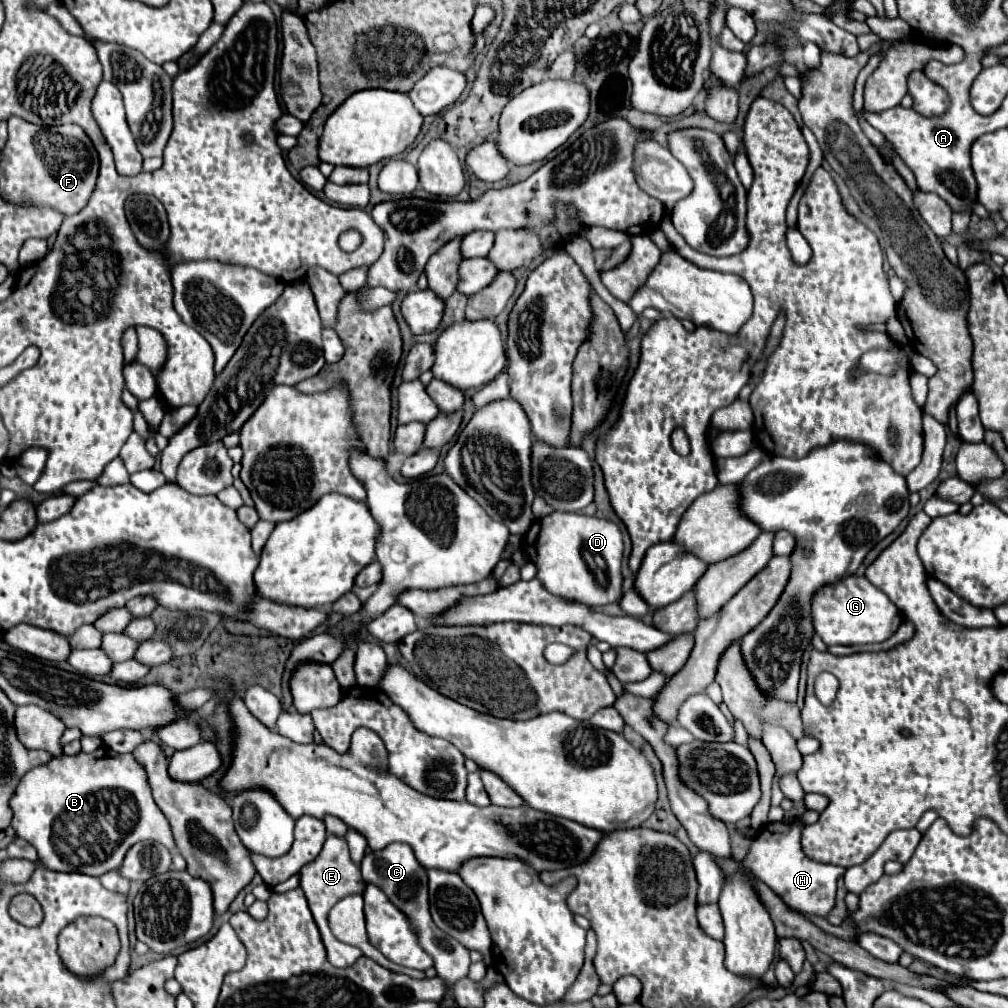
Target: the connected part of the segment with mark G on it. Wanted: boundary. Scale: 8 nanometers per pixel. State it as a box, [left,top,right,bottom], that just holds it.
[814,575,904,646]

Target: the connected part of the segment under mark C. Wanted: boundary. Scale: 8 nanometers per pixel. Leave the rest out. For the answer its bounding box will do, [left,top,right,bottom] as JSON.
[360,842,470,1000]

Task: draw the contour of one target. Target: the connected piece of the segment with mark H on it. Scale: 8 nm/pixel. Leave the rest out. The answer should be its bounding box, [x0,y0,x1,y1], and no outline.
[744,822,846,918]

